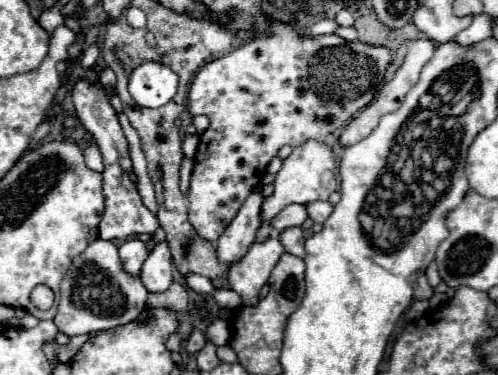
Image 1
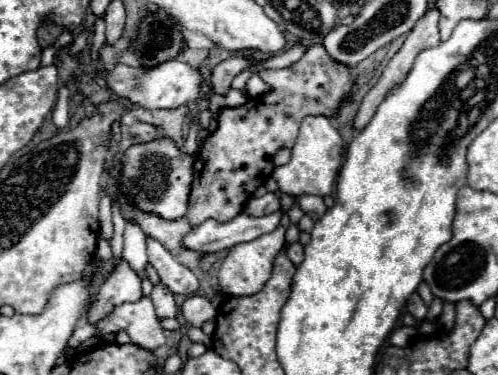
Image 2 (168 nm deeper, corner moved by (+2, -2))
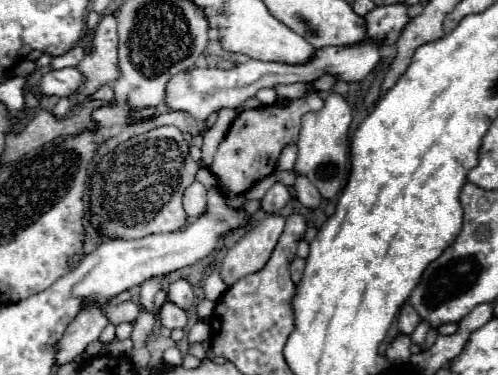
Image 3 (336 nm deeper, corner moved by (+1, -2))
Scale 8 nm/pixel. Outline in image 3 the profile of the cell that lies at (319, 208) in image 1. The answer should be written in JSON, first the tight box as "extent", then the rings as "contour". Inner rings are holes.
{"extent":[294,176,322,210],"contour":[[[296,176],[294,190],[296,190],[296,198],[300,200],[302,206],[306,206],[310,210],[316,210],[320,206],[322,196],[320,196],[318,188],[310,180],[306,180],[306,176]]]}

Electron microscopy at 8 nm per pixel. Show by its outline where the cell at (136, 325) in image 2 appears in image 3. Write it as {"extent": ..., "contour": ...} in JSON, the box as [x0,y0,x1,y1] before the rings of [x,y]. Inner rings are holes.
{"extent":[108,302,136,326],"contour":[[[126,302],[126,304],[112,306],[112,308],[108,308],[108,318],[114,326],[122,324],[122,322],[134,322],[136,320],[136,304]]]}

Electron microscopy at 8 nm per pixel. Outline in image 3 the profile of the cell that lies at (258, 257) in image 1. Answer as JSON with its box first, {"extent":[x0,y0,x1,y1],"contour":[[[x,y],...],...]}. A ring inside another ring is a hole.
{"extent":[220,216,284,288],"contour":[[[266,216],[256,222],[228,252],[220,266],[220,276],[230,288],[240,278],[262,270],[284,230],[282,216]]]}

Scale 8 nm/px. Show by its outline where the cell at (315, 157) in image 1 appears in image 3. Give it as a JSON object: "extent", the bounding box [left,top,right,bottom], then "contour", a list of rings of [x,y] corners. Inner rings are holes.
{"extent":[294,94,352,198],"contour":[[[330,94],[324,100],[324,108],[318,112],[308,112],[302,116],[302,130],[298,138],[298,158],[294,164],[294,174],[308,176],[310,182],[322,192],[324,198],[334,198],[344,180],[348,178],[348,126],[352,122],[352,112],[348,102],[340,94]]]}

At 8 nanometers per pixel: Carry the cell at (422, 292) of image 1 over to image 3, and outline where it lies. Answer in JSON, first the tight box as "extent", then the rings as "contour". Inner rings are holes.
{"extent":[398,302,420,334],"contour":[[[406,302],[406,304],[402,306],[400,318],[398,318],[398,328],[400,328],[400,332],[402,332],[402,334],[412,334],[414,328],[418,326],[418,322],[420,322],[418,312]]]}

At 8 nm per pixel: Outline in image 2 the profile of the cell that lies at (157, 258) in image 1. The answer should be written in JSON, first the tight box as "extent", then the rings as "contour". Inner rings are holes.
{"extent":[151,282,179,318],"contour":[[[159,282],[157,286],[153,286],[151,300],[153,300],[153,306],[155,306],[157,318],[175,318],[177,316],[179,308],[175,304],[173,292],[169,292],[169,288],[165,288],[165,284]]]}

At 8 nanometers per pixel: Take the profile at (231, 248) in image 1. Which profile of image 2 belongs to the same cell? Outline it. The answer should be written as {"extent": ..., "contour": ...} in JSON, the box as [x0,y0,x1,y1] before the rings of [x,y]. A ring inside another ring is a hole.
{"extent":[247,192,281,216],"contour":[[[267,192],[265,196],[251,198],[247,202],[247,212],[251,216],[265,216],[265,214],[271,214],[277,210],[281,210],[281,202],[279,202],[279,196],[275,192]]]}

